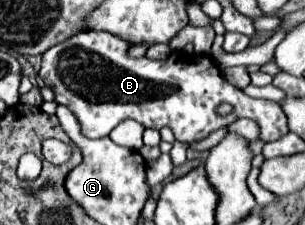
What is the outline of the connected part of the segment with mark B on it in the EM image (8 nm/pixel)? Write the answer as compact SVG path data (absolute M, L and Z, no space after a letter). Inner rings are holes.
M89 30L89 32L75 34L67 40L63 40L61 44L55 44L43 52L39 76L43 78L43 82L49 88L53 88L55 100L59 104L69 106L73 110L73 114L77 114L77 120L81 122L81 130L87 138L109 136L109 132L127 118L137 120L139 124L143 124L147 128L157 128L157 130L163 126L169 126L173 130L175 138L181 142L187 142L187 144L207 138L213 130L227 126L227 124L235 122L237 118L255 120L261 126L261 140L265 140L265 142L277 140L289 132L287 116L281 110L279 102L249 98L243 90L235 88L221 76L221 72L211 56L187 54L187 52L179 50L179 52L171 52L165 60L149 60L145 56L131 58L127 54L127 50L129 50L129 42L123 40L121 36L111 34L111 32ZM221 102L231 104L233 112L227 116L219 116L217 108L221 106Z

